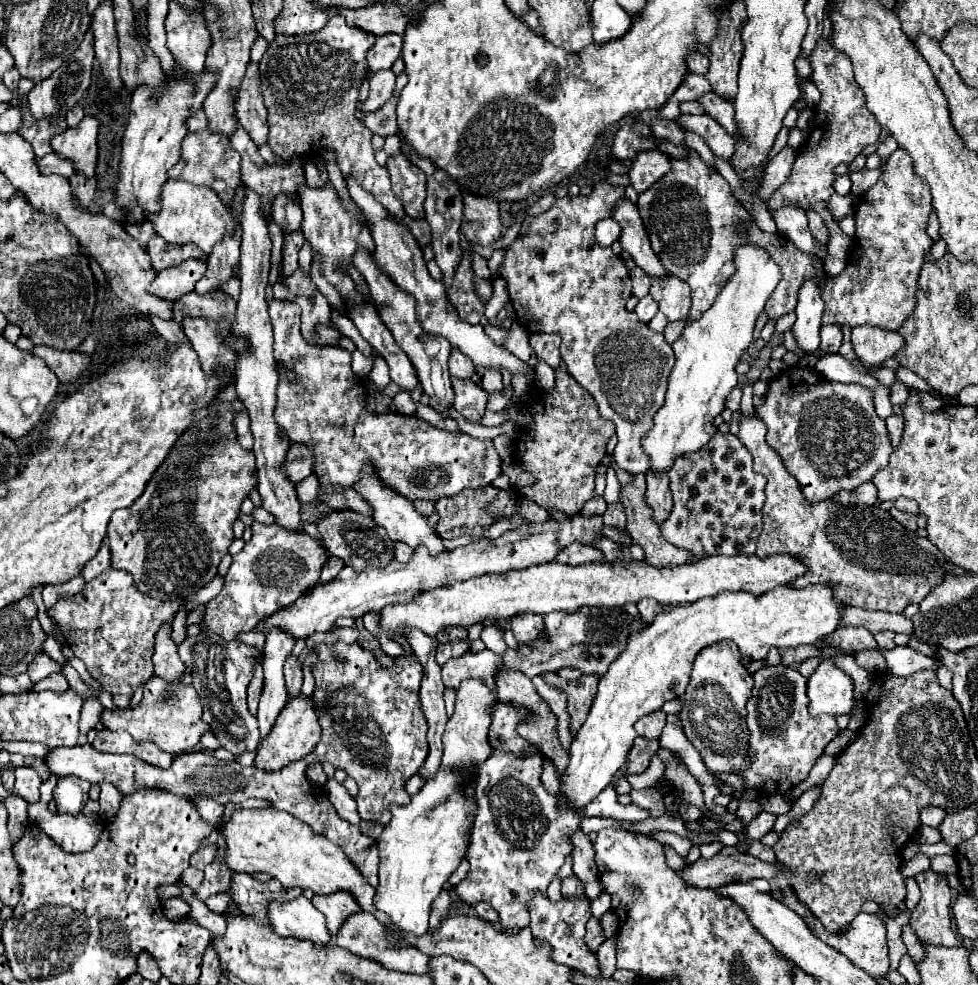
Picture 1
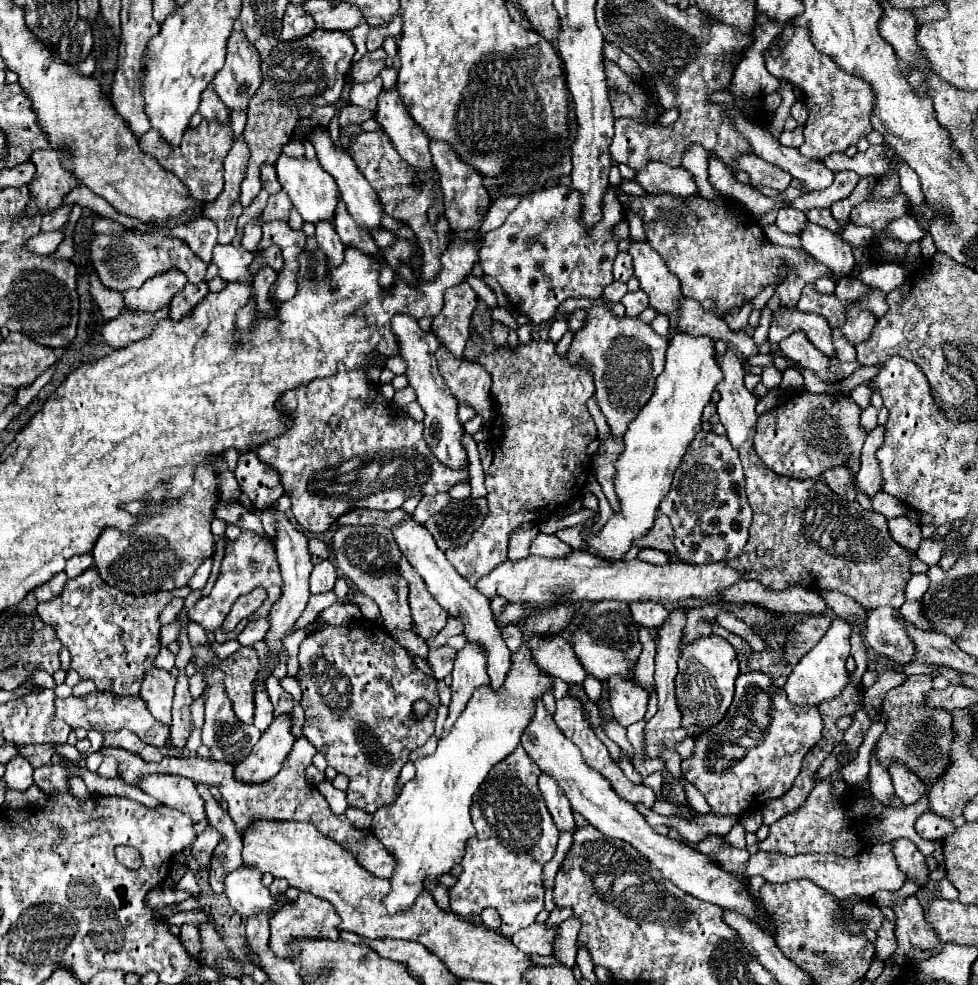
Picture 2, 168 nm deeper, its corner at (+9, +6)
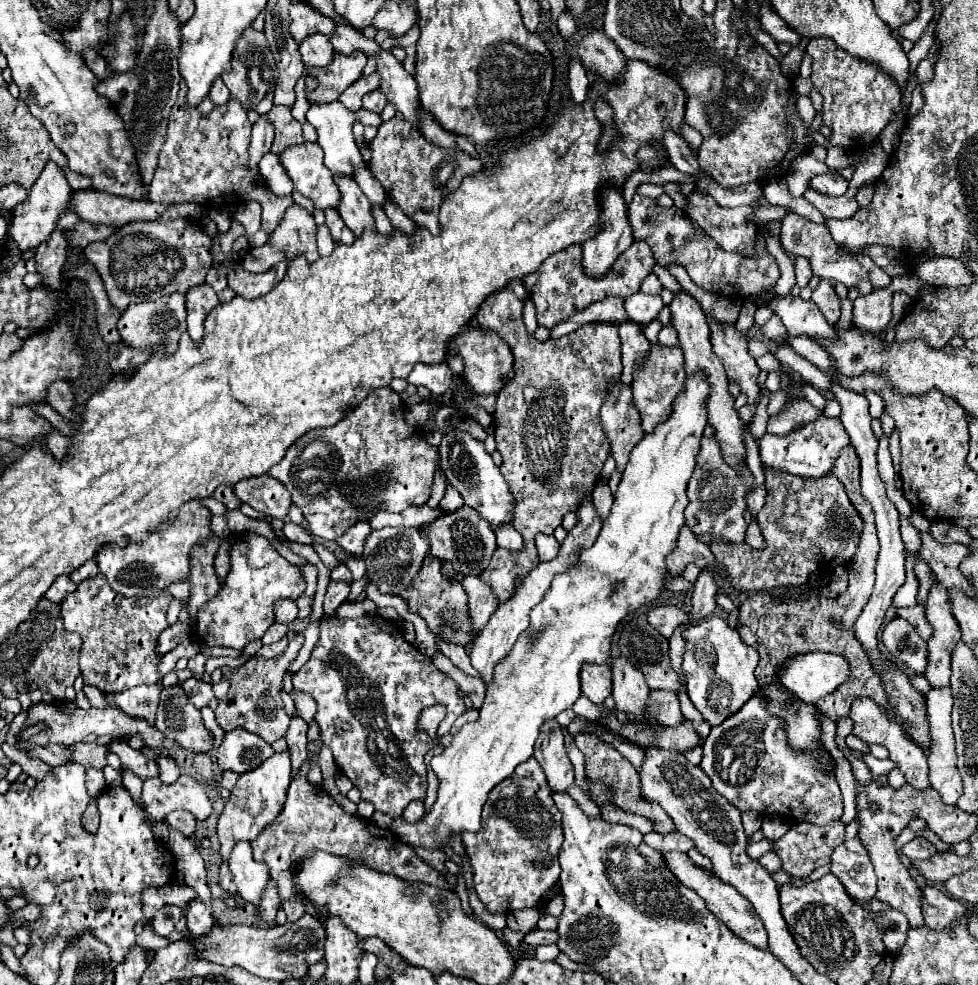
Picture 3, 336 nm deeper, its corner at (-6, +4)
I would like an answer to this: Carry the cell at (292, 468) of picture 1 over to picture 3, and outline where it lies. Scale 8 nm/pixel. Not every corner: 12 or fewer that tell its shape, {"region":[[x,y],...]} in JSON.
{"region":[[268,473],[238,481],[234,491],[268,517],[286,519],[292,497]]}

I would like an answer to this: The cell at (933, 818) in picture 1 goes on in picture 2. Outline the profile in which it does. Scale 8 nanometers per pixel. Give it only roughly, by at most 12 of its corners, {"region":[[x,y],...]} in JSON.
{"region":[[901,761],[889,765],[895,795],[907,805],[923,795],[923,783]]}

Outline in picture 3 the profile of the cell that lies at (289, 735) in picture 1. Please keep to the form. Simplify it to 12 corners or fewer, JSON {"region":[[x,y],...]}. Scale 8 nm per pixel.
{"region":[[290,751],[240,775],[218,819],[224,861],[280,813]]}

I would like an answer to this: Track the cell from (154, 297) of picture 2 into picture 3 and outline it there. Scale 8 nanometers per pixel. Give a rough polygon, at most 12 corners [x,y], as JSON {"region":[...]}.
{"region":[[186,295],[128,305],[118,321],[132,347],[168,343],[186,331]]}

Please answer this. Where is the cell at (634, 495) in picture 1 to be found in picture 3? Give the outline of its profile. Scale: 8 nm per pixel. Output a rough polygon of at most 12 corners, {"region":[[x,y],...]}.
{"region":[[630,385],[610,389],[600,417],[616,471],[644,435]]}

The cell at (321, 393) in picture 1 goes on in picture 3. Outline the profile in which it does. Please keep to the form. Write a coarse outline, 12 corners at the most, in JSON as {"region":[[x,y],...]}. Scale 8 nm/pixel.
{"region":[[390,387],[302,435],[268,475],[338,539],[424,505],[438,449]]}

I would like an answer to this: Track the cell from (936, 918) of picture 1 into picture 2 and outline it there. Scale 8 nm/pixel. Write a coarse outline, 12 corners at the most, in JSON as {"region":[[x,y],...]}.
{"region":[[909,839],[891,843],[899,869],[925,885],[925,857]]}

